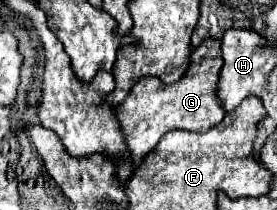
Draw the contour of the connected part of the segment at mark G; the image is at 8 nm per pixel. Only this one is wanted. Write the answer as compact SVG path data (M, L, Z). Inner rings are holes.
M215 38L205 40L199 48L193 50L189 58L189 66L185 76L175 84L163 84L159 78L141 78L119 104L119 124L123 126L123 138L127 138L127 150L131 154L131 164L137 168L141 160L157 146L161 136L169 130L191 130L191 132L207 132L215 124L219 124L225 112L217 104L217 76L223 66L221 58L221 42Z

